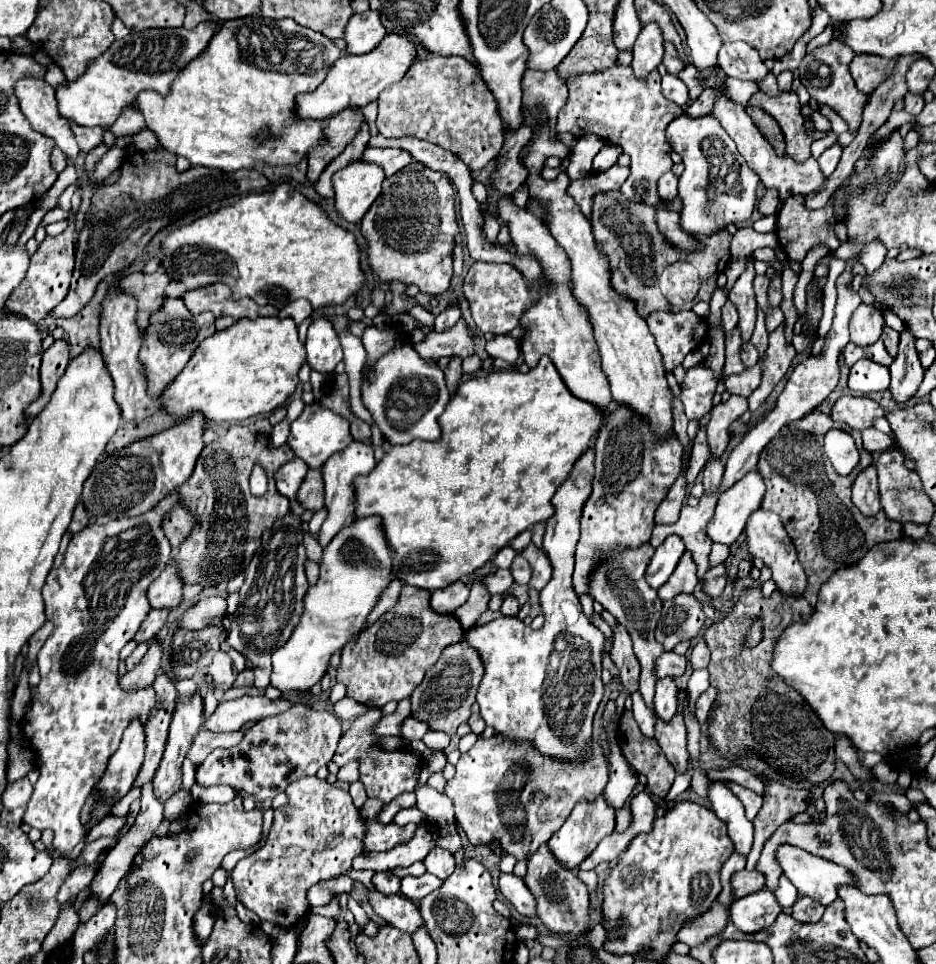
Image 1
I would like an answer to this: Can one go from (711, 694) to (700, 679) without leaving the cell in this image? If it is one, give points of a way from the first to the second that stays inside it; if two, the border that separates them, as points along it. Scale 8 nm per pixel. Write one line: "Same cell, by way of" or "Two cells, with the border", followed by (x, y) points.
Two cells, with the border (696, 715), (696, 703), (699, 699), (699, 696), (701, 696), (703, 692), (706, 692), (707, 688), (711, 686)

